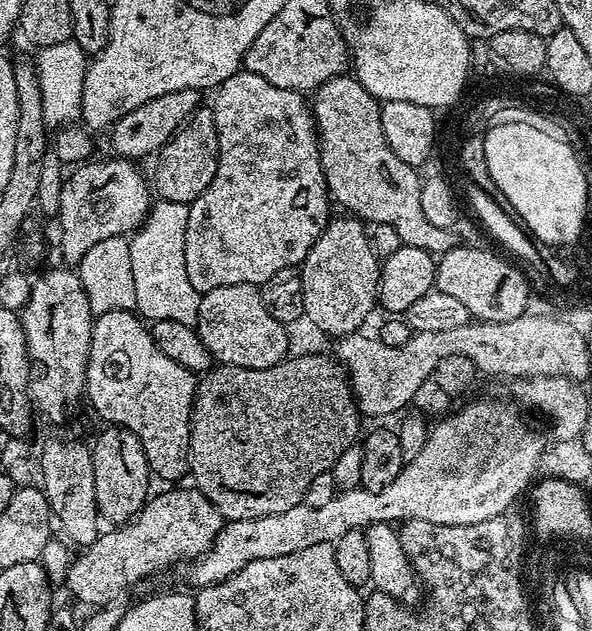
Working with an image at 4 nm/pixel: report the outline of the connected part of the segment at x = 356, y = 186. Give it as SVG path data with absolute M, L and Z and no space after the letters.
M347 73L338 74L326 80L311 95L310 109L312 119L316 122L316 137L320 143L320 163L324 169L324 179L328 185L331 201L345 206L349 215L355 216L365 223L377 222L390 224L405 246L417 246L429 252L443 252L451 246L457 245L458 238L455 233L446 228L438 228L426 220L422 213L422 200L420 199L420 183L422 181L417 167L406 164L394 156L394 148L386 144L386 136L382 132L381 103L354 76Z

